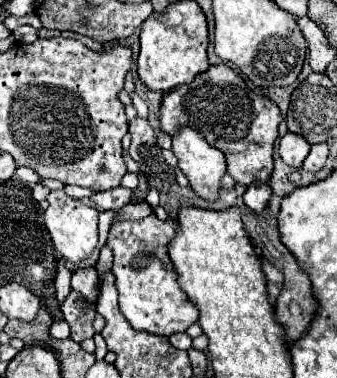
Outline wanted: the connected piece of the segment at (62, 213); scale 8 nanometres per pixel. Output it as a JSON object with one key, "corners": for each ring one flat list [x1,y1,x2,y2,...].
{"corners":[[51,190,51,194,47,196,47,202,49,202,49,208,45,210,43,218,45,218,45,228,49,230,55,250,63,258,69,258,73,262,87,258,93,252,93,248,97,246,97,216,99,216,99,212,93,206,67,196,65,190]]}

